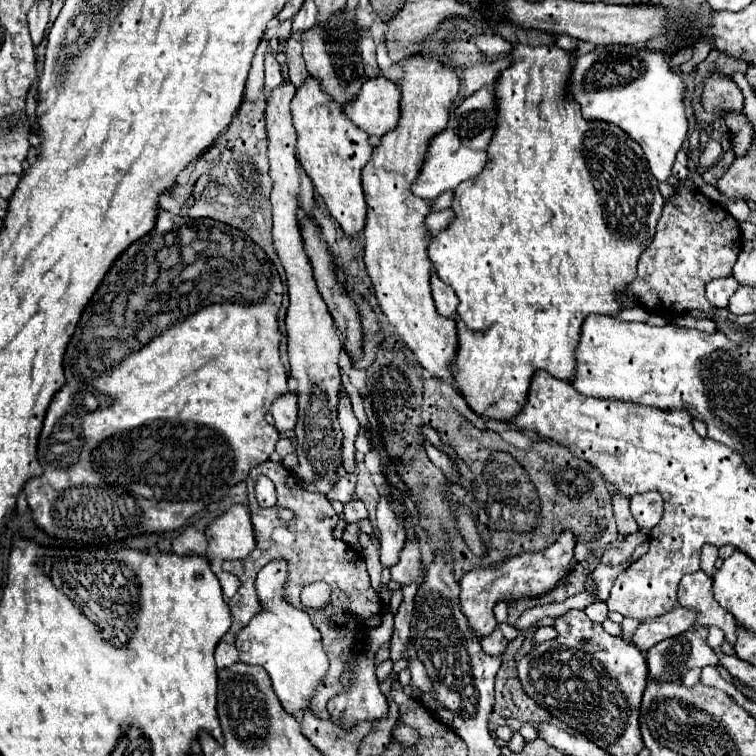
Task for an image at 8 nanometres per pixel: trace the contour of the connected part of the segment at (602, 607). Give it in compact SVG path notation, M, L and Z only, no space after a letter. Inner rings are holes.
M600 600L594 602L594 604L590 604L584 612L586 612L588 618L594 620L594 622L604 622L604 620L608 618L608 606L606 606L606 602L600 602Z

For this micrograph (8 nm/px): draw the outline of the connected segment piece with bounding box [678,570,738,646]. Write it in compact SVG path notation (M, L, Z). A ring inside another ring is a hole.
M702 570L686 574L682 578L680 588L678 588L678 604L696 612L694 630L718 626L724 630L728 644L734 646L738 624L734 616L722 610L722 606L714 600L712 578L706 576Z

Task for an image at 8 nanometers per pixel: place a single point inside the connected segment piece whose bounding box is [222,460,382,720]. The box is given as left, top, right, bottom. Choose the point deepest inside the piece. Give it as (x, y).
(309, 535)

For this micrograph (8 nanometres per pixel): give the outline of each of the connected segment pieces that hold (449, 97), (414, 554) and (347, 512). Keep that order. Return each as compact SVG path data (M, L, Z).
M432 54L406 56L400 62L400 68L404 70L404 76L396 82L402 96L398 126L380 140L368 166L362 170L362 188L368 206L364 226L364 262L380 308L396 328L396 334L414 352L422 368L454 384L448 362L456 354L456 322L442 318L430 296L432 262L428 258L430 238L424 220L432 212L432 202L414 196L410 186L422 170L430 140L448 126L460 78Z
M408 538L404 550L402 550L402 558L396 566L390 568L392 578L400 584L412 584L418 582L420 576L426 574L424 566L422 566L422 558L420 558L420 550L418 550L418 542L414 538Z
M352 500L350 504L344 506L344 520L346 522L358 522L358 520L364 520L364 518L368 518L368 512L366 512L366 506L360 500Z

